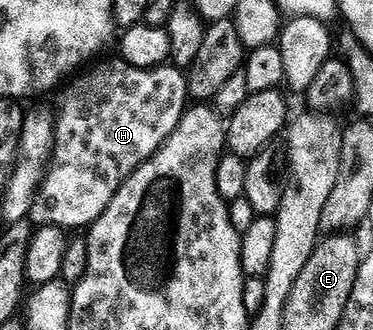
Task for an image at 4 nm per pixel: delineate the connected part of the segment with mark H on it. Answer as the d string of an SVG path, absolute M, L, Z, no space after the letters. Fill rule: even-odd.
M121 58L98 63L91 63L85 70L79 71L61 89L63 92L58 100L58 118L56 117L53 125L52 155L29 214L29 219L35 225L63 230L86 230L91 224L95 224L122 183L141 164L156 155L186 113L188 80L183 69L175 66L138 69L126 64Z

